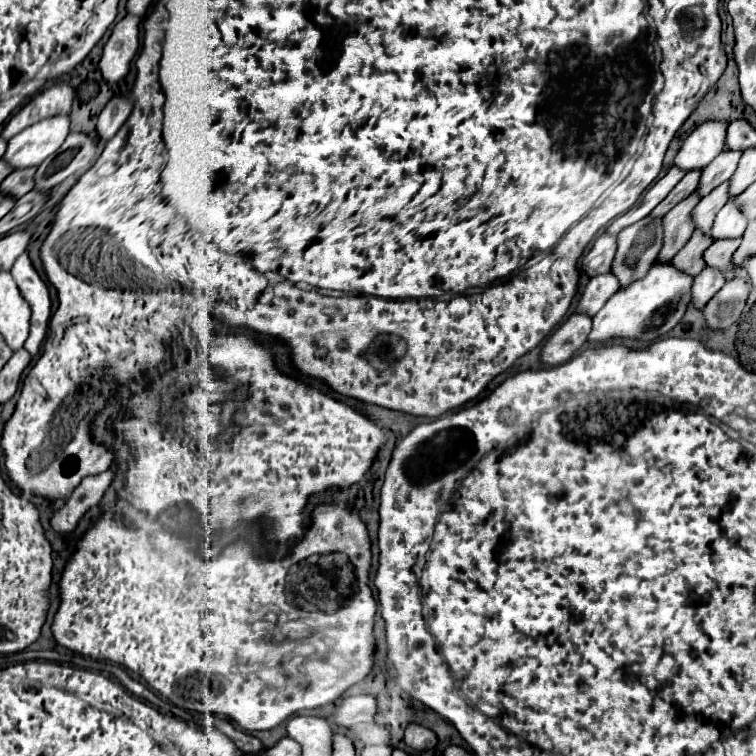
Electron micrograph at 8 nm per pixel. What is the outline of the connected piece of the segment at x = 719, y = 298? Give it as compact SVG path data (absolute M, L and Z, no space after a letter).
M732 278L728 280L718 294L704 306L704 316L710 328L728 328L734 324L742 310L746 308L750 288L744 282L744 278Z

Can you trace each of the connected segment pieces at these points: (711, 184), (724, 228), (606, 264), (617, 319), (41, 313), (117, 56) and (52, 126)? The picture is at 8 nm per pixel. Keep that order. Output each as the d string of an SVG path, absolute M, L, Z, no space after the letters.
M728 148L722 154L718 154L714 158L714 162L702 170L702 178L700 178L700 186L698 186L700 194L706 196L718 184L730 180L730 176L736 172L736 166L738 166L740 156L742 154L738 150L728 150Z
M738 196L728 198L728 202L716 214L714 226L710 230L710 234L712 234L714 240L720 240L720 238L738 238L738 236L744 234L744 230L748 226L748 220L742 214L740 206L736 204L736 198Z
M604 232L592 246L592 250L588 252L588 256L582 260L582 268L588 276L598 276L604 272L610 272L610 264L614 260L616 254L616 236Z
M660 260L652 262L644 278L638 278L626 288L618 290L606 302L606 306L594 316L594 326L588 340L602 342L620 336L620 338L638 338L644 342L652 342L664 336L682 320L692 300L692 284L694 278L678 270L672 262L660 262Z
M24 252L12 266L12 276L24 296L24 300L28 300L28 304L32 304L32 320L30 320L30 338L26 340L26 350L30 350L30 354L38 354L40 344L46 336L48 330L48 322L50 322L50 314L52 314L52 300L50 300L50 292L46 282L40 278L40 274L36 272L36 268L32 266L32 260L28 256L28 252Z
M124 16L114 28L104 46L100 72L108 82L118 82L128 74L130 62L138 50L138 24L140 16Z
M50 116L44 118L28 128L24 128L20 134L8 140L8 150L4 154L4 160L14 168L28 168L38 166L44 162L52 152L56 152L64 138L70 132L70 116Z

